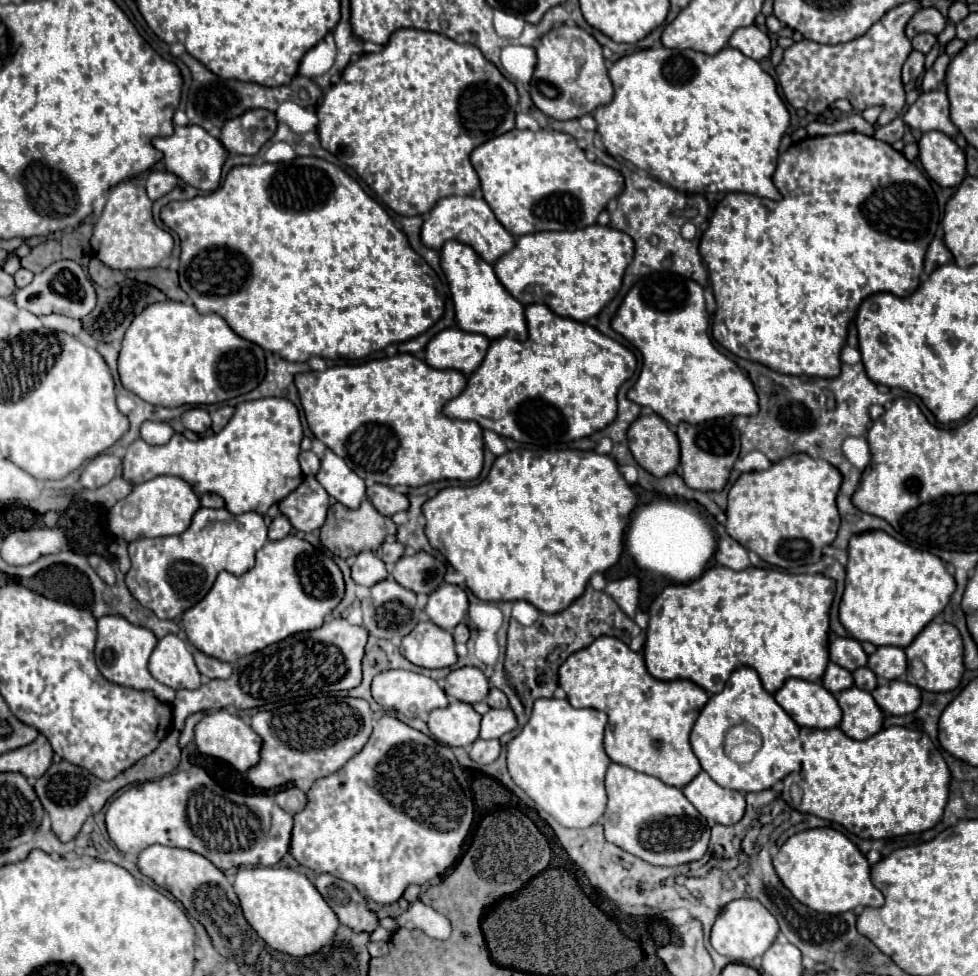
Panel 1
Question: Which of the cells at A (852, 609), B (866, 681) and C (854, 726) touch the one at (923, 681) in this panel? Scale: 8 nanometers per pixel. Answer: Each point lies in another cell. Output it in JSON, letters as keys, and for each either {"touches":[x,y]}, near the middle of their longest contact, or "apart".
{"A":{"touches":[919,631]},"B":"apart","C":"apart"}

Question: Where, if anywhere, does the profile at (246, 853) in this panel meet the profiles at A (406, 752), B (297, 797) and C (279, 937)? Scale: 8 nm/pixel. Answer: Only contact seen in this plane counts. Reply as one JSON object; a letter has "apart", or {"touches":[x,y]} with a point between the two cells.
{"A":{"touches":[290,833]},"B":{"touches":[282,808]},"C":{"touches":[257,865]}}

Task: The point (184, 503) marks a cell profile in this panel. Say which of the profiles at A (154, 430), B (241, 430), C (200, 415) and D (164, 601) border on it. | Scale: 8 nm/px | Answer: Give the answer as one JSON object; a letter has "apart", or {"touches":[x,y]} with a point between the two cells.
{"A":"apart","B":{"touches":[175,476]},"C":"apart","D":{"touches":[167,535]}}

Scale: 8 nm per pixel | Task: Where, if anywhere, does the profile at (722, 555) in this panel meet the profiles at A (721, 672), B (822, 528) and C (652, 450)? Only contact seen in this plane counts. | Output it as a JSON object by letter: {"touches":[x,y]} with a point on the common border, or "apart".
{"A":{"touches":[732,568]},"B":{"touches":[737,542]},"C":"apart"}

